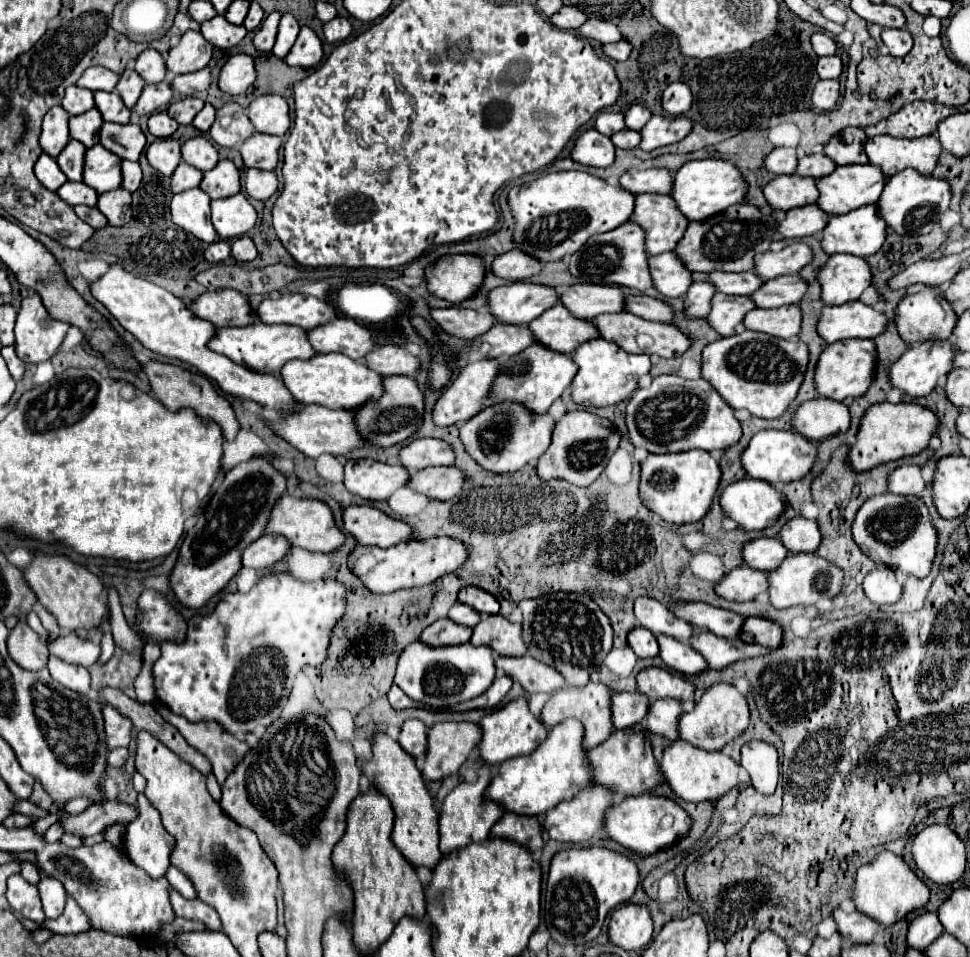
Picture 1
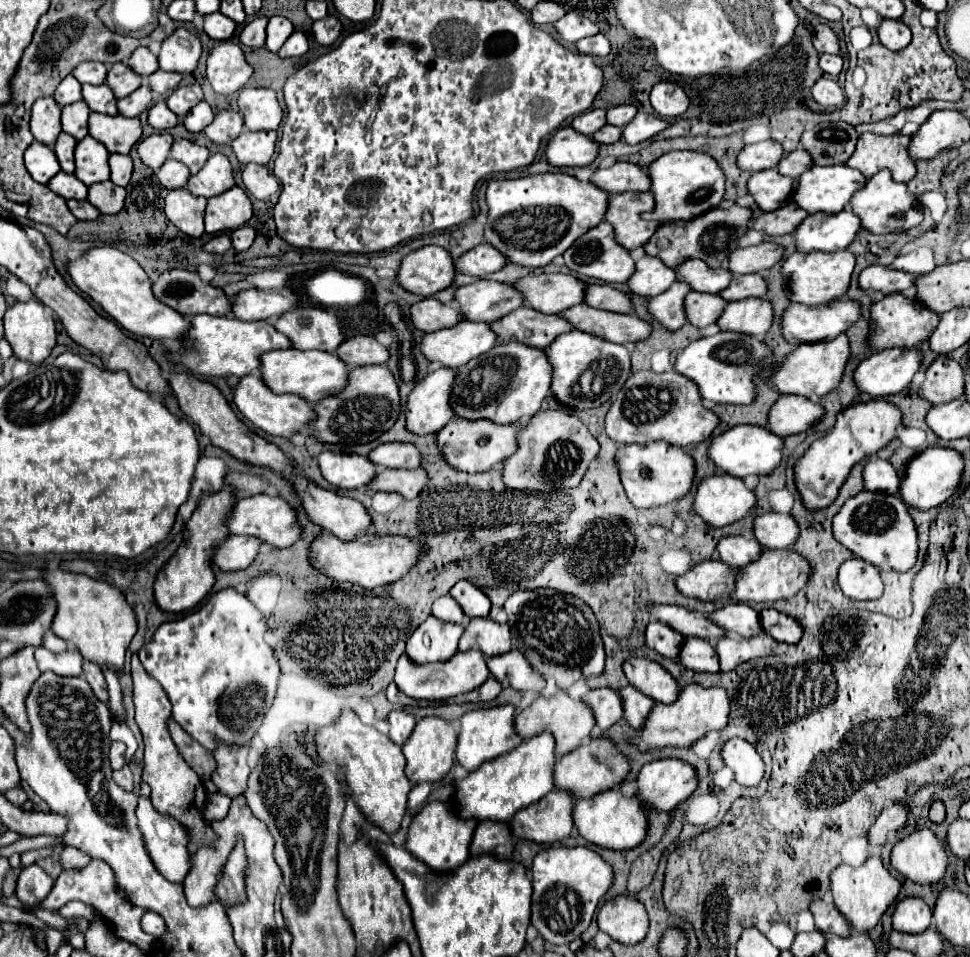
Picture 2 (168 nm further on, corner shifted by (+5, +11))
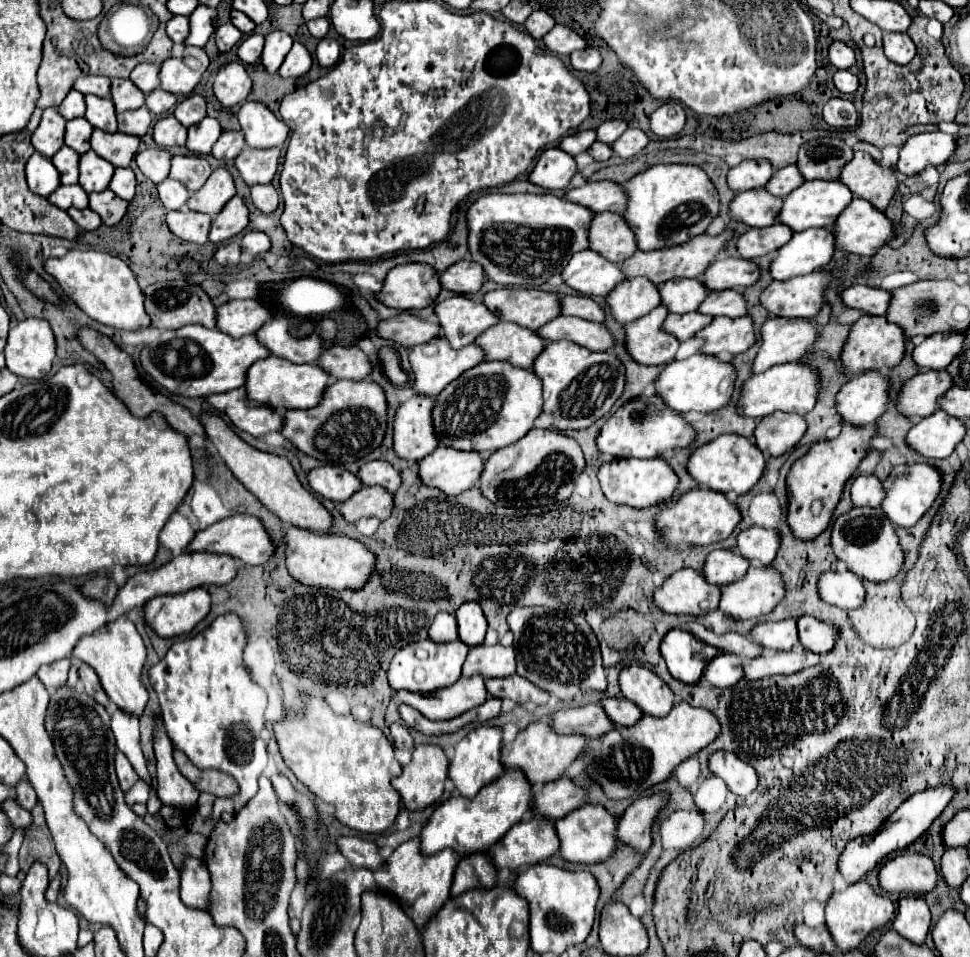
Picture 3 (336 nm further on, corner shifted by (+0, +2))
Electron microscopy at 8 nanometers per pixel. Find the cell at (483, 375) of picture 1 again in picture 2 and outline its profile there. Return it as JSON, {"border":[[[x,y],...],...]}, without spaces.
{"border":[[[435,369],[425,375],[409,393],[405,403],[405,427],[415,435],[431,435],[453,419],[449,415],[449,383],[455,371]]]}

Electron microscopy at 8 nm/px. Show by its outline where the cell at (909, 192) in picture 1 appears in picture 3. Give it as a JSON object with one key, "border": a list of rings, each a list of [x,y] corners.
{"border":[[[854,198],[838,216],[834,228],[836,246],[862,256],[874,256],[884,244],[902,232],[902,222],[890,220],[868,200]]]}

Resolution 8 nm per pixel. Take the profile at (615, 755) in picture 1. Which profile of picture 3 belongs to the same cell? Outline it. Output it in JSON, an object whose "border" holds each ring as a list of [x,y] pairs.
{"border":[[[562,776],[558,780],[552,780],[550,784],[536,788],[534,808],[538,808],[542,816],[560,820],[562,816],[570,814],[574,808],[584,806],[586,796],[588,796],[586,788],[578,786],[568,776]]]}

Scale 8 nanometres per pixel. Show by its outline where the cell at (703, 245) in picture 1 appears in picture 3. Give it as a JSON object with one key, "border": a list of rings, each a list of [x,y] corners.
{"border":[[[726,230],[716,236],[708,236],[708,234],[696,236],[694,240],[690,240],[690,244],[680,244],[678,248],[662,248],[662,252],[640,252],[638,250],[634,256],[624,260],[622,272],[626,274],[626,278],[648,276],[654,284],[662,284],[672,278],[702,278],[702,272],[706,272],[710,262],[714,262],[718,252],[724,250],[726,242],[732,240],[732,236],[734,232]]]}

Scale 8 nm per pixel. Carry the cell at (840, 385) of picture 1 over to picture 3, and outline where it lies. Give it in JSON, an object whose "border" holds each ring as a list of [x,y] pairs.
{"border":[[[780,364],[772,366],[766,372],[752,374],[740,396],[740,412],[744,416],[758,416],[764,418],[776,410],[782,412],[796,412],[796,414],[806,414],[814,408],[818,402],[818,388],[820,388],[820,372],[816,368],[810,368],[808,364]]]}

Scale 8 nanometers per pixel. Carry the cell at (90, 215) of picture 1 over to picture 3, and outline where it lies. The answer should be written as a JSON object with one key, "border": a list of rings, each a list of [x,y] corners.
{"border":[[[70,208],[68,214],[70,214],[70,218],[72,218],[82,230],[96,230],[96,228],[102,224],[100,216],[98,216],[96,212],[92,212],[90,208],[84,208],[84,210]]]}

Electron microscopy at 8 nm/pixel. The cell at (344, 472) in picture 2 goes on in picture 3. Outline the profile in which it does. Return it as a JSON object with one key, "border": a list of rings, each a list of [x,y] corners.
{"border":[[[326,464],[326,466],[318,466],[318,468],[310,470],[308,482],[314,492],[318,492],[324,498],[334,500],[334,502],[348,500],[362,486],[362,482],[358,480],[356,474],[352,474],[350,470],[336,466],[336,464]]]}

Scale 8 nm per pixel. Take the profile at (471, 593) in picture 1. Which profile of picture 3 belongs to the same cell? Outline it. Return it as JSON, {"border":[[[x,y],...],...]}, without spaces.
{"border":[[[464,602],[458,610],[456,610],[456,618],[458,618],[458,638],[464,644],[482,644],[484,642],[484,634],[486,634],[486,616],[480,608],[478,602]]]}

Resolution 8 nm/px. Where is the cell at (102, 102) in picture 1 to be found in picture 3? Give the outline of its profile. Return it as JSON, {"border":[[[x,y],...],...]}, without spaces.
{"border":[[[88,94],[86,96],[86,114],[84,118],[94,126],[104,132],[114,132],[116,130],[116,112],[114,112],[114,102],[110,98],[98,98]]]}

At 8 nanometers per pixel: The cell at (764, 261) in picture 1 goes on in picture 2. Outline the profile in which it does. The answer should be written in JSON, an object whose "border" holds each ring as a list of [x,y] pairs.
{"border":[[[759,243],[747,249],[735,249],[733,253],[729,253],[725,267],[733,273],[733,275],[743,275],[743,273],[763,273],[767,269],[771,269],[783,255],[783,247],[775,245],[775,243]]]}

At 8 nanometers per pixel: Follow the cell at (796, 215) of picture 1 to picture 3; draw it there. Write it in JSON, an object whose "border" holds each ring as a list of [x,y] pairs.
{"border":[[[778,222],[762,230],[750,228],[746,234],[738,238],[738,252],[742,258],[754,260],[758,256],[764,256],[782,248],[782,244],[786,244],[792,234],[794,232],[790,232],[786,224],[778,224]]]}

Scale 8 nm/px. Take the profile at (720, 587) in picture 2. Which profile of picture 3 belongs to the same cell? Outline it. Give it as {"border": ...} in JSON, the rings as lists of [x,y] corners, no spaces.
{"border":[[[692,568],[678,570],[654,592],[656,606],[668,614],[700,616],[716,610],[720,598],[720,586],[710,584],[702,572]]]}

